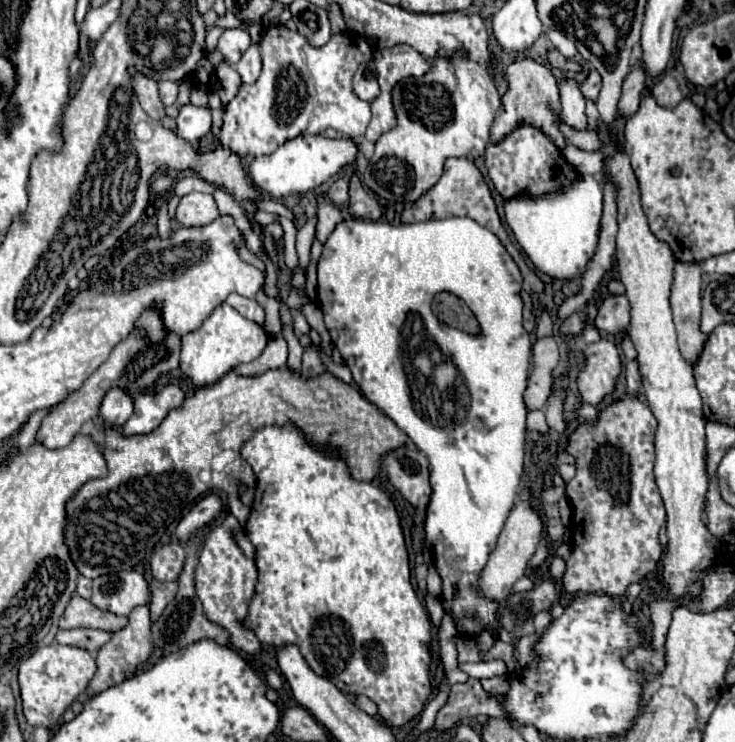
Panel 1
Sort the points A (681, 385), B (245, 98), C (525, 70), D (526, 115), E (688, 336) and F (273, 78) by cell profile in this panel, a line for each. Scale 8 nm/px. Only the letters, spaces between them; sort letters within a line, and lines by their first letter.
A
B F
C D
E

